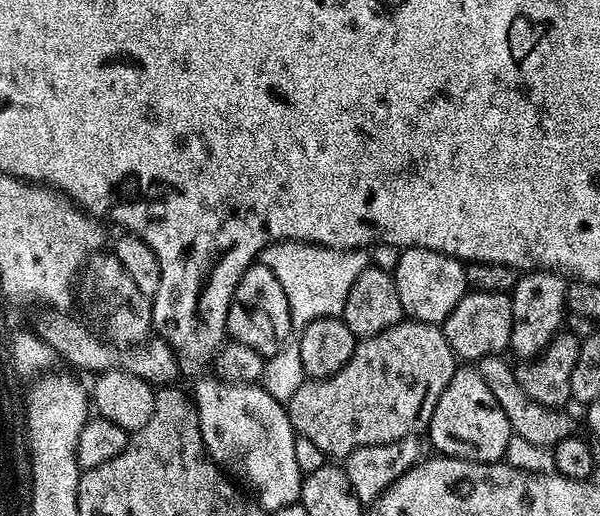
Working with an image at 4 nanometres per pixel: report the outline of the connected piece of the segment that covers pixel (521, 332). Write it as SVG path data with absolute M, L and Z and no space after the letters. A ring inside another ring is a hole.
M531 270L522 273L511 291L513 300L513 331L509 350L517 353L521 360L532 360L543 353L547 344L562 329L566 321L567 282L560 274L551 270Z

